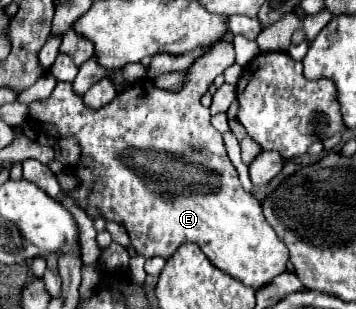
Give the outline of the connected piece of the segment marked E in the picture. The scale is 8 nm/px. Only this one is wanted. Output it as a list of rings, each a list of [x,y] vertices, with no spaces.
[[[218,41],[190,65],[178,91],[160,89],[152,83],[152,79],[144,79],[126,89],[132,91],[132,97],[126,97],[124,91],[112,103],[100,109],[88,107],[84,97],[72,91],[72,83],[58,81],[48,99],[28,105],[28,119],[38,119],[38,125],[56,127],[60,137],[76,137],[78,145],[82,147],[82,155],[74,165],[74,179],[78,183],[74,189],[64,193],[72,197],[90,219],[104,217],[104,221],[116,221],[124,225],[138,255],[146,259],[170,259],[182,243],[196,243],[220,271],[240,279],[244,285],[258,289],[272,281],[278,273],[286,271],[288,249],[284,243],[280,243],[276,231],[272,231],[270,223],[264,219],[260,201],[242,189],[238,173],[228,159],[222,133],[218,133],[210,123],[210,109],[200,103],[200,97],[208,91],[214,77],[234,61],[234,43]]]

